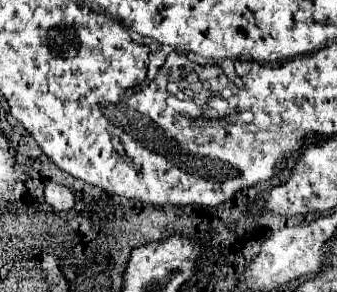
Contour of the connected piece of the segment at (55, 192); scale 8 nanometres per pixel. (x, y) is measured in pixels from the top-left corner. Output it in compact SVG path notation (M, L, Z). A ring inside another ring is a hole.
M49 182L45 186L45 202L55 208L55 210L71 210L73 204L75 204L75 198L73 198L73 192L61 184L55 184L55 182Z

